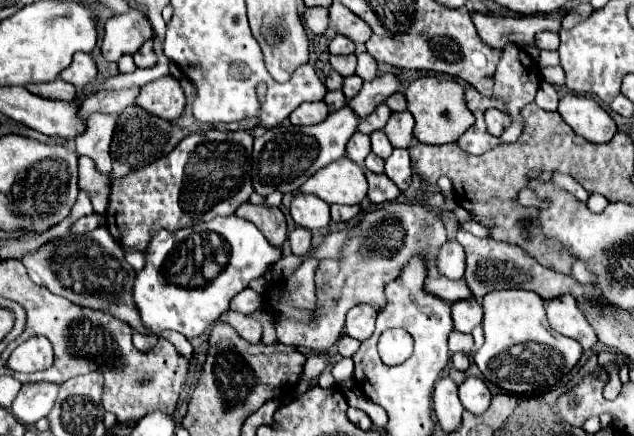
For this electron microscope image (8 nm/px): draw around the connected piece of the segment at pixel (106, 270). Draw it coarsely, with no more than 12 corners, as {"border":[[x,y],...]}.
{"border":[[106,228],[44,244],[34,284],[140,334],[136,270]]}

